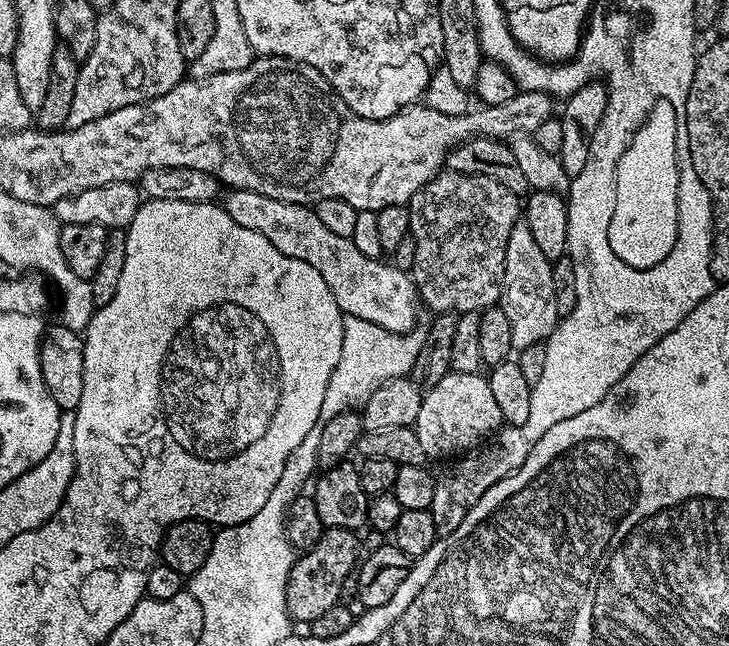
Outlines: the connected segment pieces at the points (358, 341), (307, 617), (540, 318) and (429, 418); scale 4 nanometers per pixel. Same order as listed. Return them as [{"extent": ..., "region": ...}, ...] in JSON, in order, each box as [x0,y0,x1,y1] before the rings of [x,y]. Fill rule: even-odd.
[{"extent":[314,316,424,432],"region":[[[345,316],[344,325],[342,326],[342,354],[338,357],[338,366],[334,366],[334,374],[330,374],[330,382],[326,386],[326,394],[322,398],[322,410],[318,410],[318,422],[314,422],[316,432],[322,432],[322,426],[326,426],[326,422],[330,422],[330,418],[338,418],[338,414],[343,412],[351,412],[353,410],[363,409],[364,403],[370,398],[370,394],[374,394],[374,390],[378,390],[378,386],[386,386],[386,382],[391,380],[403,380],[411,373],[414,366],[414,358],[418,358],[418,350],[422,350],[424,345],[424,332],[413,330],[411,332],[391,332],[384,330],[382,326],[376,326],[374,322],[366,322],[366,318],[354,318],[353,316]]]},{"extent":[286,528,362,626],"region":[[[325,528],[324,533],[318,538],[318,542],[313,548],[307,549],[304,556],[295,561],[290,570],[290,578],[286,582],[286,606],[288,615],[293,621],[304,623],[304,626],[311,625],[314,618],[319,618],[325,610],[330,610],[330,606],[340,603],[342,594],[342,582],[346,574],[357,571],[358,561],[362,556],[362,544],[357,533],[351,528]]]},{"extent":[498,222,562,350],"region":[[[517,222],[514,230],[510,230],[510,242],[506,242],[504,290],[498,304],[510,321],[510,338],[516,350],[544,344],[562,319],[558,314],[552,261],[542,254],[538,242],[534,242],[534,234],[530,234],[530,226],[523,222]]]},{"extent":[414,371,503,458],"region":[[[451,371],[438,386],[423,393],[414,427],[429,458],[456,458],[489,439],[503,424],[502,410],[498,410],[487,379],[480,374]]]}]

